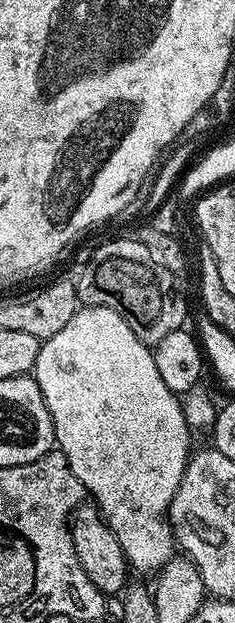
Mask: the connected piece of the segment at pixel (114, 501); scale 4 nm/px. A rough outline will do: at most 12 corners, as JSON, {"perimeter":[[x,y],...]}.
{"perimeter":[[83,306],[33,375],[128,565],[177,552],[193,455],[152,349]]}

